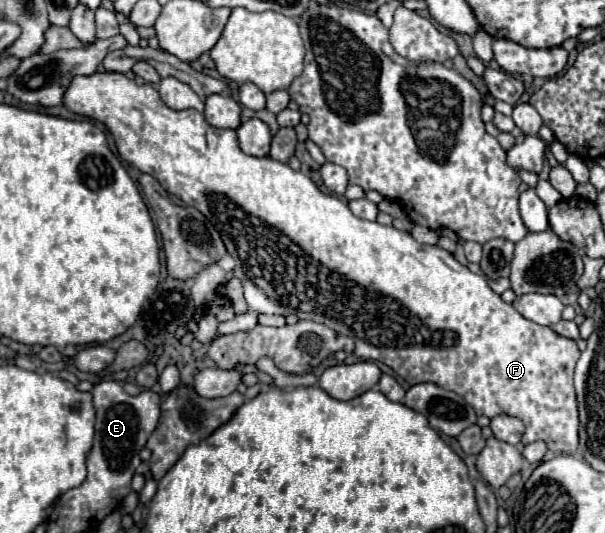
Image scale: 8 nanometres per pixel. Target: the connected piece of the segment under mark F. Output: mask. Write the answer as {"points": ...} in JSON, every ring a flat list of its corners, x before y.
{"points":[[95,72,89,76,75,76,71,80,71,84,67,86,65,94,63,94,63,104,65,108,69,108,75,114,99,120,107,126,107,130,113,134,115,144,117,144,117,152,119,156,129,162,131,166,139,168,145,174,151,174,153,178,157,178,157,182,169,192,175,194,177,198,181,198,185,204,197,208,199,212,203,212,213,224,215,228,219,228,223,242,227,244,229,254,235,260,235,276,241,280,243,284,243,292,245,292,245,300,249,310,257,312,257,314,279,314,279,316,287,316,287,314,295,314,301,320,313,320,319,324,325,324,327,328,339,332,339,334,347,334,349,338,353,338,355,342,355,356,359,356,361,360,379,360,383,364,387,364,389,368,393,368,401,378,405,378,409,384,419,384,419,382,433,382,439,384,441,388,447,388,451,392,457,392,459,396,463,396,467,400,467,404,473,406,477,416,499,416,499,414,509,414,509,416,517,416,525,422,527,426,527,442,535,442,535,440,543,440,547,444,547,448,555,454,573,454,579,448,579,412,577,412,577,398,575,398,575,388,573,388,573,370,575,370,575,362,579,360,579,348,577,342,565,336,559,336,553,328,549,326,541,326,533,320,523,318,511,304,503,302,499,294,495,294,487,280,481,274,471,272,467,266,461,266,453,254,449,254,447,250,439,248,439,246,427,246,427,244,419,244,417,240,413,240,413,236,409,232,397,230,393,226,383,226,379,222,369,222,369,220,361,220,357,216,351,214,351,210,347,208,345,202,341,202,335,196,327,196,323,192,319,192,319,188,313,184,313,180,301,172,291,170,287,164,277,162,273,158,257,158,257,156,247,156,237,142,237,134,235,130,221,130,215,128,211,124,205,122,205,116,197,110,173,110,169,108,159,92,151,86,151,84,137,84,135,80,127,78,121,72]]}

